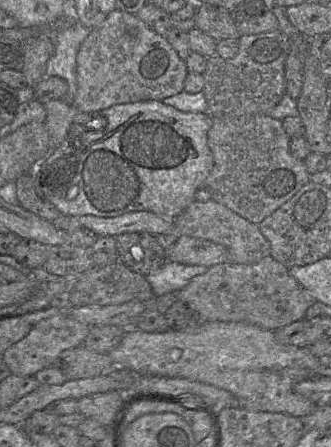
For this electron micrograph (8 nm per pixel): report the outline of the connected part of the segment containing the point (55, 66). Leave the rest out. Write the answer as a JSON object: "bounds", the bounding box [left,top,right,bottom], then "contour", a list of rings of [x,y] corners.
{"bounds":[45,21,90,104],"contour":[[[77,21],[59,31],[55,36],[53,54],[46,64],[45,77],[60,77],[67,82],[68,90],[62,97],[67,104],[73,103],[76,94],[76,56],[89,33],[90,29]]]}

